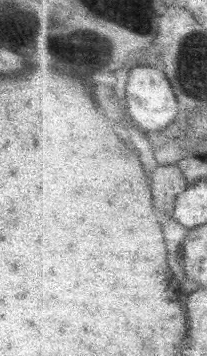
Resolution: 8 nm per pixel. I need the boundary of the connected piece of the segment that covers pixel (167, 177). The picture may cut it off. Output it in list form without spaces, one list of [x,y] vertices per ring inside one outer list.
[[[172,164],[159,167],[157,173],[151,175],[152,181],[155,181],[155,205],[159,211],[175,213],[177,197],[190,188],[184,173],[179,165]]]

